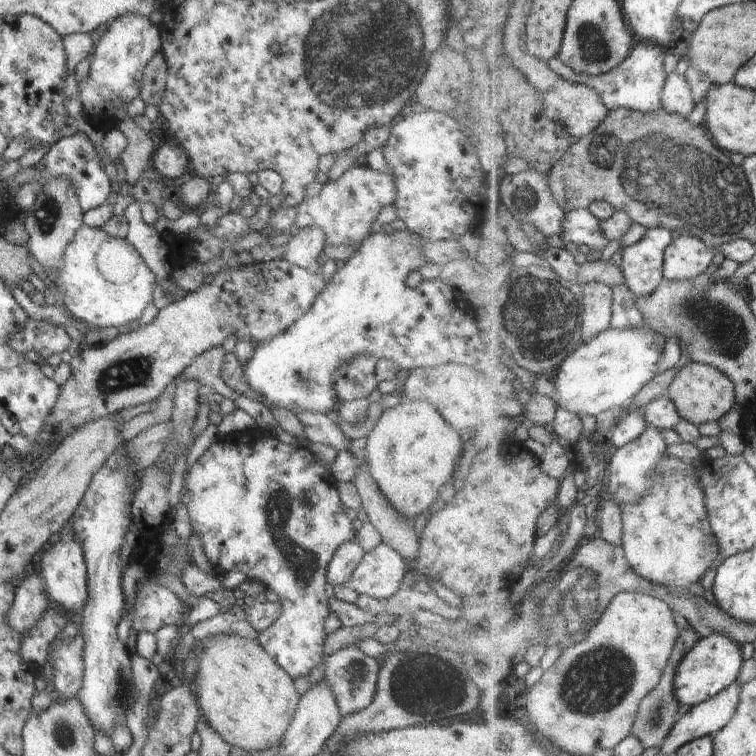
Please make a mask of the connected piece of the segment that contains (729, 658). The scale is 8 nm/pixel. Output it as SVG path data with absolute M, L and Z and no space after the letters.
M722 633L703 637L694 650L691 650L680 663L676 675L679 701L681 704L693 707L720 695L722 691L738 680L738 676L742 672L742 664L744 664L742 645L732 637Z

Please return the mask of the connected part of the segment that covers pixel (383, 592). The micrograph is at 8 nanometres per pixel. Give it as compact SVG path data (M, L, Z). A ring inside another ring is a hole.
M386 543L366 552L350 575L348 586L372 598L390 598L402 588L407 568L404 559Z

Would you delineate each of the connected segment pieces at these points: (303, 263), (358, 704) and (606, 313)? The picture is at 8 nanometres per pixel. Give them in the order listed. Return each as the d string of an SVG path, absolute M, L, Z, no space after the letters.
M317 226L303 228L286 244L284 256L279 259L288 259L296 266L305 268L310 272L321 274L318 265L318 256L323 254L326 238L322 229Z
M353 645L344 649L340 646L340 650L326 660L323 678L330 683L341 718L353 712L361 712L370 706L377 689L380 663L380 659L369 657Z
M594 281L584 288L584 318L581 329L585 342L600 336L612 328L614 289L603 282Z

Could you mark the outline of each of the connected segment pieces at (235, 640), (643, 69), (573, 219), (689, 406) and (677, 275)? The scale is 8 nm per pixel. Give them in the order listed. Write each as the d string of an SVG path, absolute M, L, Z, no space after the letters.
M222 633L200 642L203 652L193 681L210 726L229 745L249 753L278 747L301 699L295 682L257 640Z
M638 39L630 56L619 67L597 77L571 69L560 57L554 57L548 63L560 76L570 79L572 82L589 84L595 88L610 110L629 108L656 114L658 111L666 111L664 110L663 92L669 74L664 70L663 47L648 39Z
M589 208L568 211L560 237L573 248L599 249L601 253L610 242L601 226L601 220Z
M690 360L677 374L667 394L676 403L684 419L695 425L718 422L737 406L737 384L722 369Z
M682 234L675 237L665 255L665 278L689 281L704 274L712 266L716 252L700 237Z

